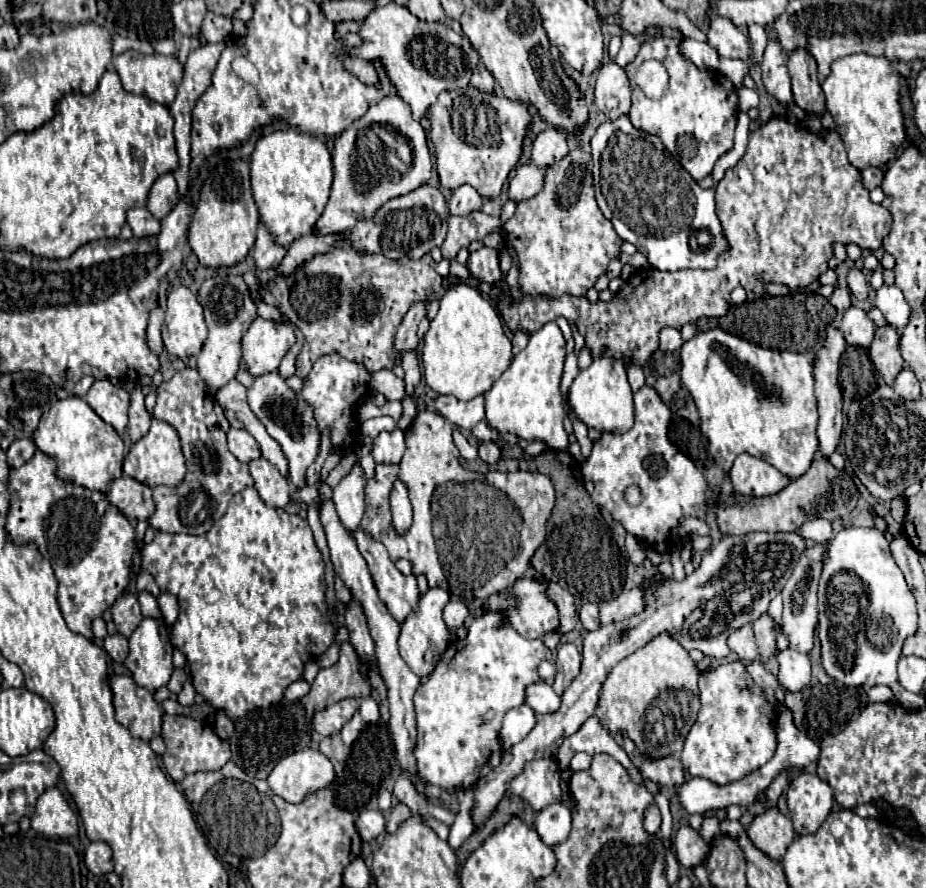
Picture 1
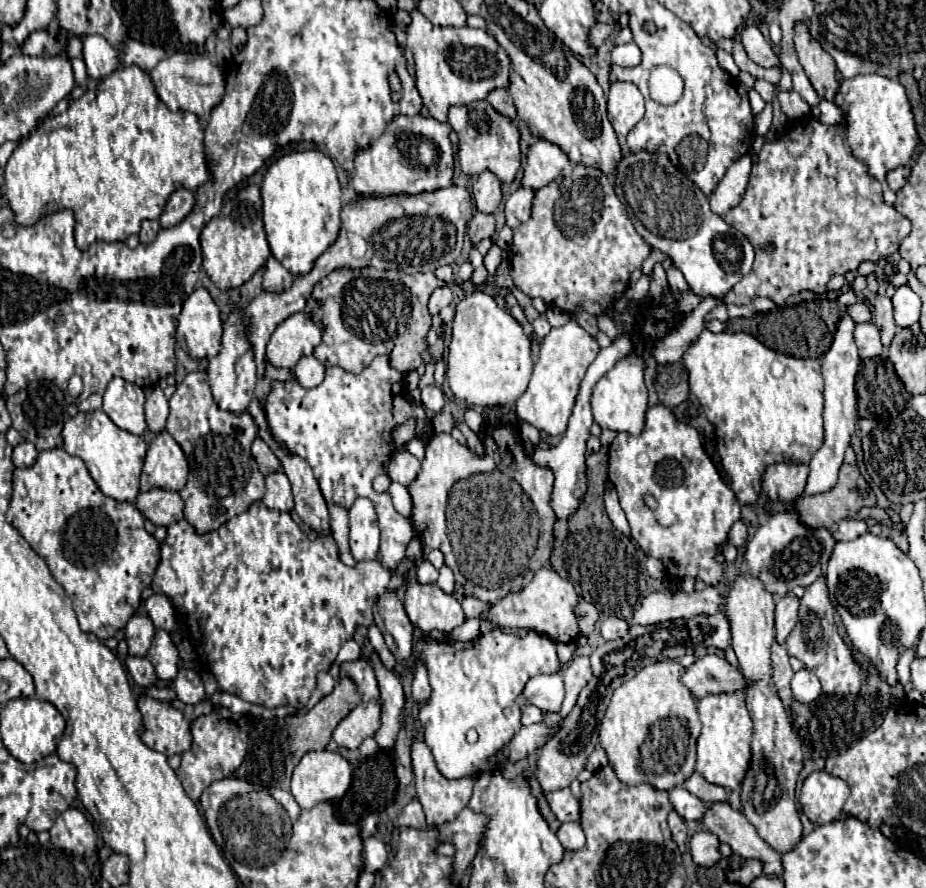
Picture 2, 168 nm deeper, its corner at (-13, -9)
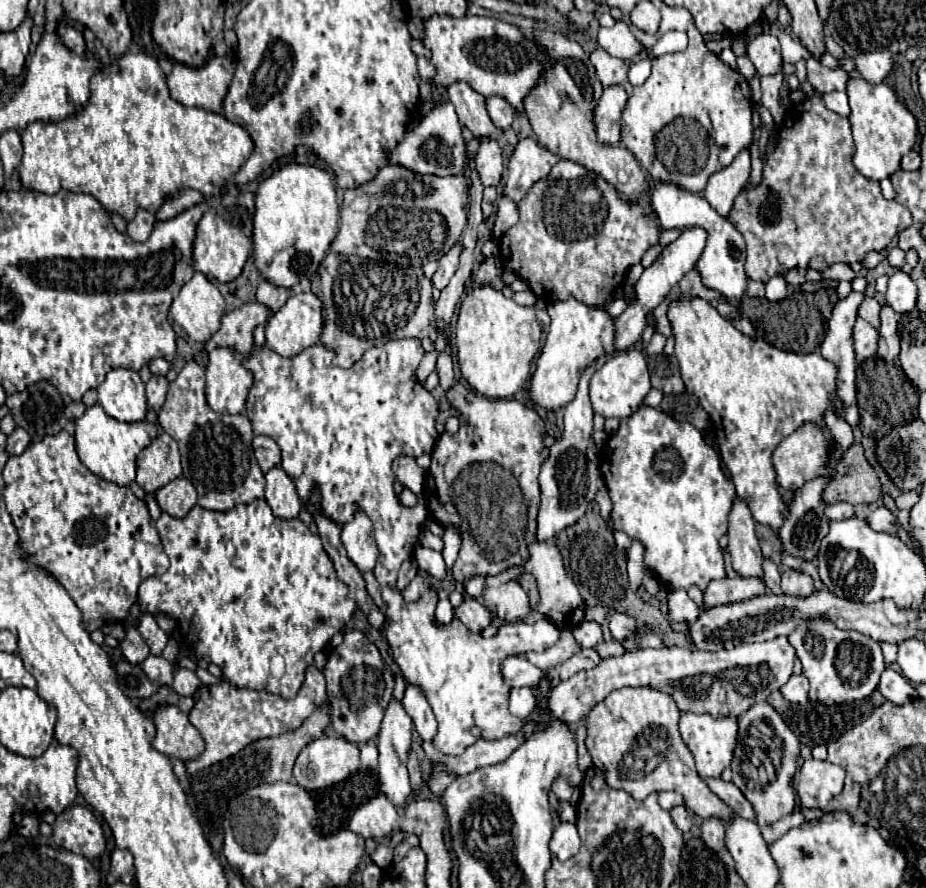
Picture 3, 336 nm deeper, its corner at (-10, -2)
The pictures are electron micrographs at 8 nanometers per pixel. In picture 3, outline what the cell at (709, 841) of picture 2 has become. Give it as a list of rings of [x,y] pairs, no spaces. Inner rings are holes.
[[[707,819],[701,825],[701,841],[715,853],[719,853],[725,847],[725,825],[721,819]]]

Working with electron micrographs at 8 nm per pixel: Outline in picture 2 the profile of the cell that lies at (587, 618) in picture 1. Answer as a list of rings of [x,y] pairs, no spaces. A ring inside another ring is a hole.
[[[610,616],[610,618],[602,620],[600,630],[602,630],[604,640],[616,640],[616,638],[624,638],[624,634],[628,634],[630,626],[626,624],[626,620],[616,618],[616,616]]]

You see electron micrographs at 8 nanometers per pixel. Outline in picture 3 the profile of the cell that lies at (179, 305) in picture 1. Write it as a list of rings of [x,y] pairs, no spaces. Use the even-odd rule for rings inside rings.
[[[197,271],[193,275],[193,279],[183,285],[177,299],[173,301],[173,305],[169,309],[169,323],[171,323],[173,331],[177,333],[177,337],[183,337],[189,343],[205,343],[219,329],[223,313],[225,313],[225,301],[221,297],[219,289],[203,273]]]

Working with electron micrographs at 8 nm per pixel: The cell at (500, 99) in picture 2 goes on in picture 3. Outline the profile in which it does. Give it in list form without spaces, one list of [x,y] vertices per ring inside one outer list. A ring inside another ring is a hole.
[[[499,95],[487,97],[487,111],[489,111],[489,115],[491,115],[491,121],[493,121],[499,129],[509,129],[509,127],[511,127],[515,109],[509,105],[507,99],[503,99],[503,97],[499,97]]]

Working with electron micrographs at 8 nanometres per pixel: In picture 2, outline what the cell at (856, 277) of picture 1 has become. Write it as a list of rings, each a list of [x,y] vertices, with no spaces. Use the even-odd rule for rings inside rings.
[[[876,296],[872,304],[874,304],[874,324],[882,334],[882,344],[888,348],[898,328],[892,318],[892,302],[886,296]]]

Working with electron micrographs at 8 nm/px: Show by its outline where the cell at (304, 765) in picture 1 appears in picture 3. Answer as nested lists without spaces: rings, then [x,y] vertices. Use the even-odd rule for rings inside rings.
[[[319,737],[315,741],[311,741],[297,757],[295,767],[293,767],[293,777],[297,781],[299,787],[307,789],[307,791],[315,791],[315,789],[325,789],[331,787],[335,783],[341,783],[343,779],[347,779],[349,775],[353,775],[359,769],[359,749],[357,745],[349,743],[347,739],[341,737]]]

